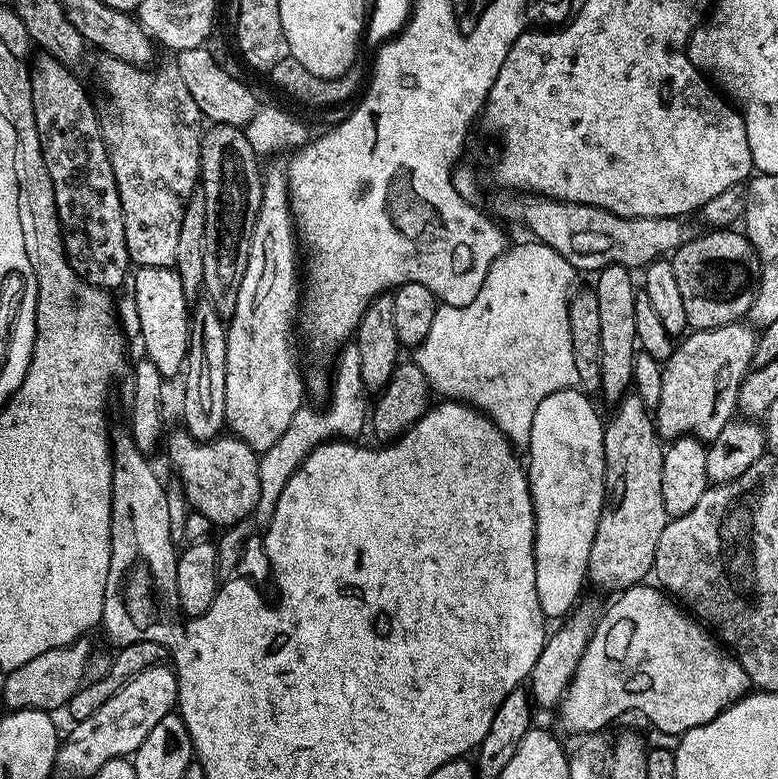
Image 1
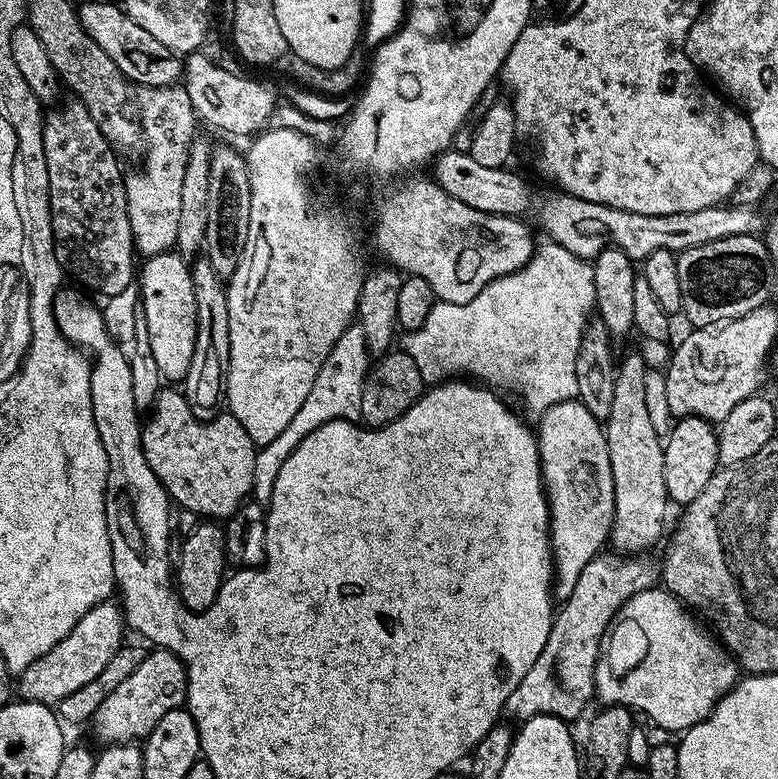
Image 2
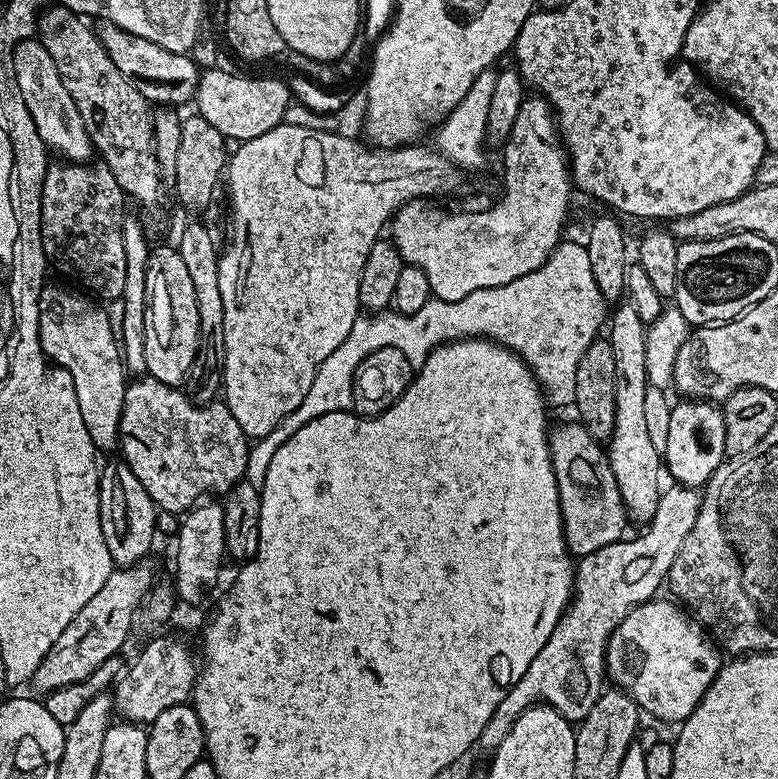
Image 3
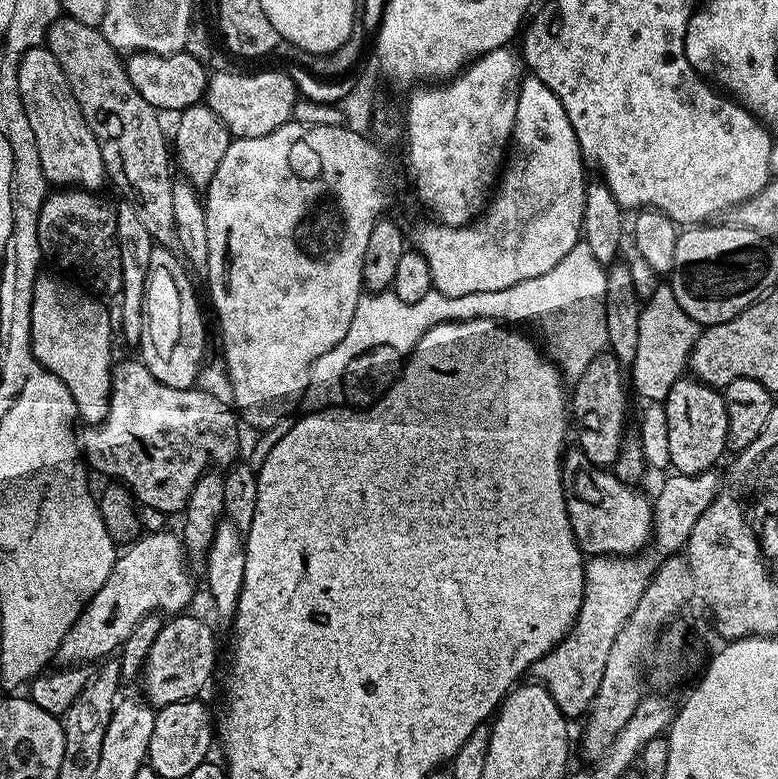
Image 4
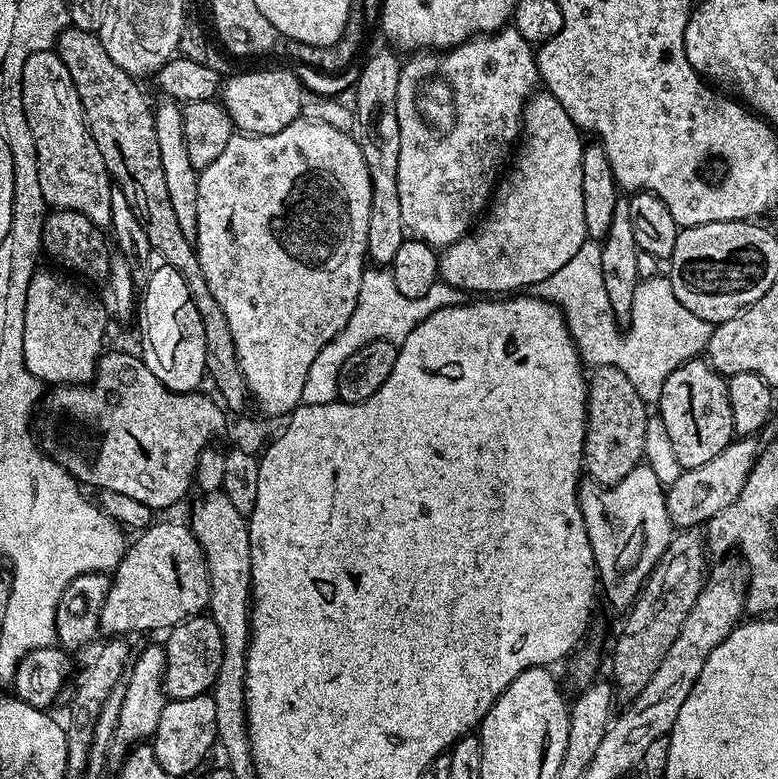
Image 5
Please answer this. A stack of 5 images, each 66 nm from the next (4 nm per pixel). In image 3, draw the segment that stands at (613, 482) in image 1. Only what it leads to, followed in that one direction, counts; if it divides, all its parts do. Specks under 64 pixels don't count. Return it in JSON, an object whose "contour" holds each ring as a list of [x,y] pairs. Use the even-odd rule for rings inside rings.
{"contour":[[[620,302],[613,308],[616,309],[613,312],[611,309],[606,324],[606,338],[614,350],[614,430],[606,442],[606,451],[624,508],[635,523],[637,520],[644,526],[654,518],[662,491],[662,456],[654,450],[645,421],[645,397],[649,388],[646,370],[648,329],[632,304]]]}

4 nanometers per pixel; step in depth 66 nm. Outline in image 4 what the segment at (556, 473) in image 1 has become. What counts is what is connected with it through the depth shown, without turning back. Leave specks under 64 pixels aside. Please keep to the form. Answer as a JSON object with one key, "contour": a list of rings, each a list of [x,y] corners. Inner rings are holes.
{"contour":[[[579,450],[565,451],[562,461],[564,466],[564,497],[570,514],[570,524],[574,530],[576,541],[581,552],[589,557],[594,556],[626,556],[641,551],[644,543],[649,543],[654,532],[652,519],[653,505],[640,492],[635,492],[631,483],[625,482],[611,471],[589,466],[586,454]]]}

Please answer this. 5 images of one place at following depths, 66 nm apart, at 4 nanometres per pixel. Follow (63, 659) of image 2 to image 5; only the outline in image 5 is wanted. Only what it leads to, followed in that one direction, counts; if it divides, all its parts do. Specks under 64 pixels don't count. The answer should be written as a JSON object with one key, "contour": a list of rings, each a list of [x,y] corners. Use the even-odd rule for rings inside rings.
{"contour":[[[156,522],[141,531],[136,538],[133,544],[131,541],[127,545],[120,565],[111,573],[106,602],[102,602],[100,632],[111,634],[116,638],[128,634],[124,632],[152,632],[155,628],[170,630],[175,624],[181,624],[191,616],[201,615],[208,607],[210,594],[208,563],[202,546],[196,541],[196,536],[187,523],[160,524]]]}

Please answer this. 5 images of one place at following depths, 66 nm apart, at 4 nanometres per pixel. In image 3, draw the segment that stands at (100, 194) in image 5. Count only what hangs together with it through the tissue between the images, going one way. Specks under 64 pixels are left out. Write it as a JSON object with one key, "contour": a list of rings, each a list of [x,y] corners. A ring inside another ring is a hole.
{"contour":[[[36,38],[23,40],[18,42],[12,57],[18,90],[22,90],[26,110],[30,110],[30,118],[34,118],[34,126],[38,126],[38,134],[49,153],[56,155],[57,152],[60,155],[57,157],[64,162],[91,161],[94,156],[92,139],[82,122],[82,114],[78,114],[78,106],[74,106],[74,98],[70,98],[50,54],[46,54],[46,46],[42,46]]]}

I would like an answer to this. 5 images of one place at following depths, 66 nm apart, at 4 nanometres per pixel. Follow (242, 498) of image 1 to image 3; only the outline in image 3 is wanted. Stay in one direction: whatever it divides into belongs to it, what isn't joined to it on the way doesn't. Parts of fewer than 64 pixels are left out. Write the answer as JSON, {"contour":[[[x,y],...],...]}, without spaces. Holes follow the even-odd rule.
{"contour":[[[150,375],[133,379],[125,392],[118,441],[119,455],[130,466],[130,470],[138,474],[138,480],[142,486],[146,486],[146,492],[156,503],[157,509],[173,514],[187,512],[193,504],[209,494],[225,494],[245,479],[250,447],[249,436],[242,430],[242,426],[238,426],[227,404],[213,402],[199,405],[185,393],[184,397],[180,391],[179,387],[158,382]]]}

